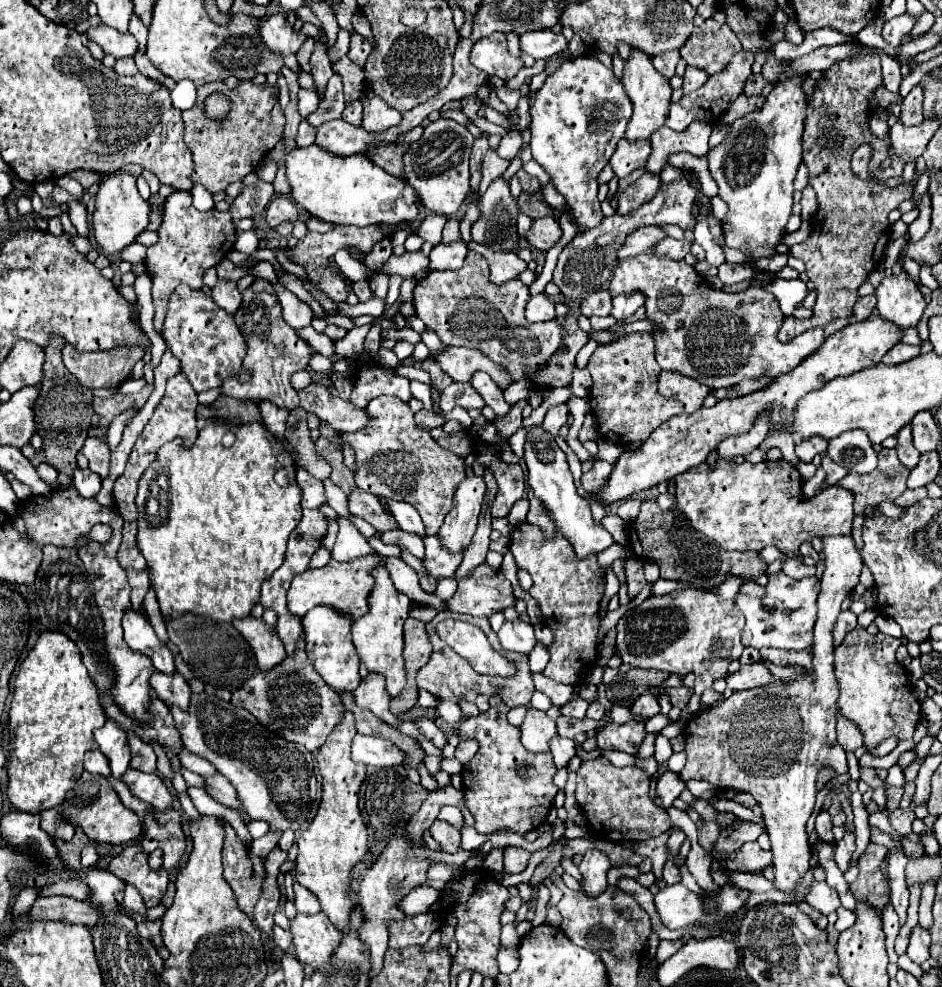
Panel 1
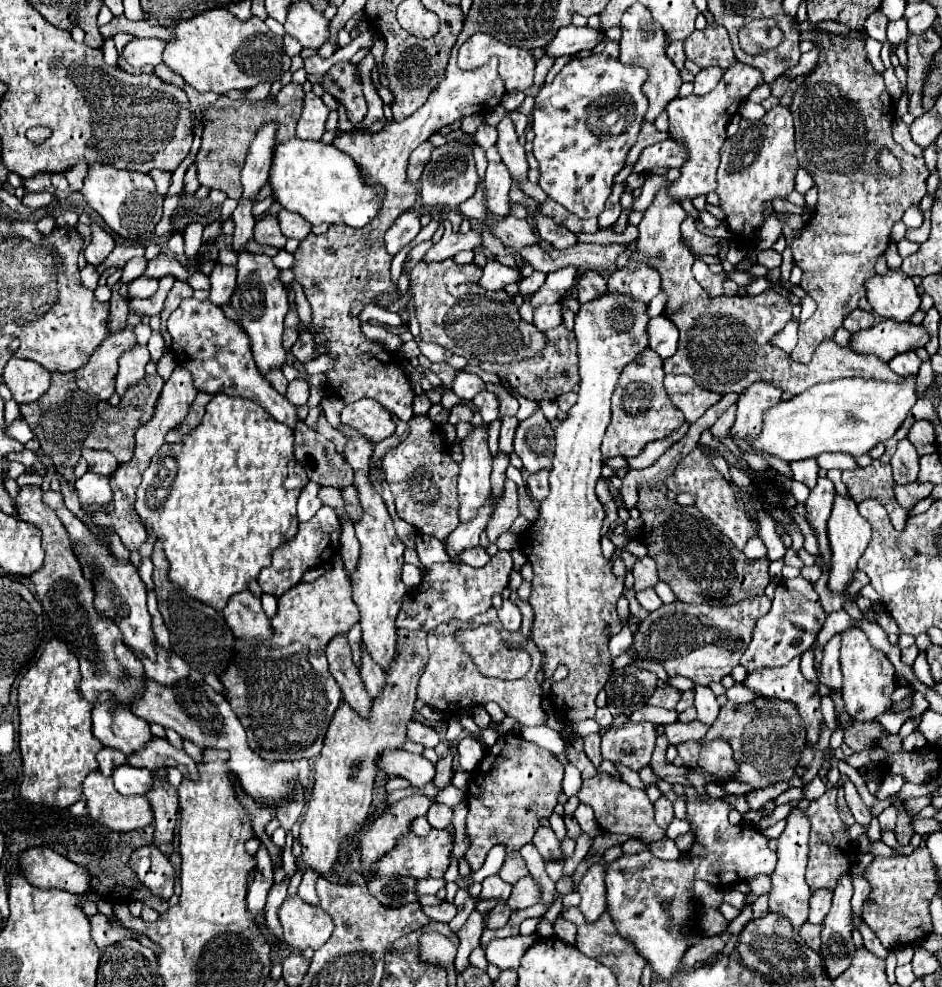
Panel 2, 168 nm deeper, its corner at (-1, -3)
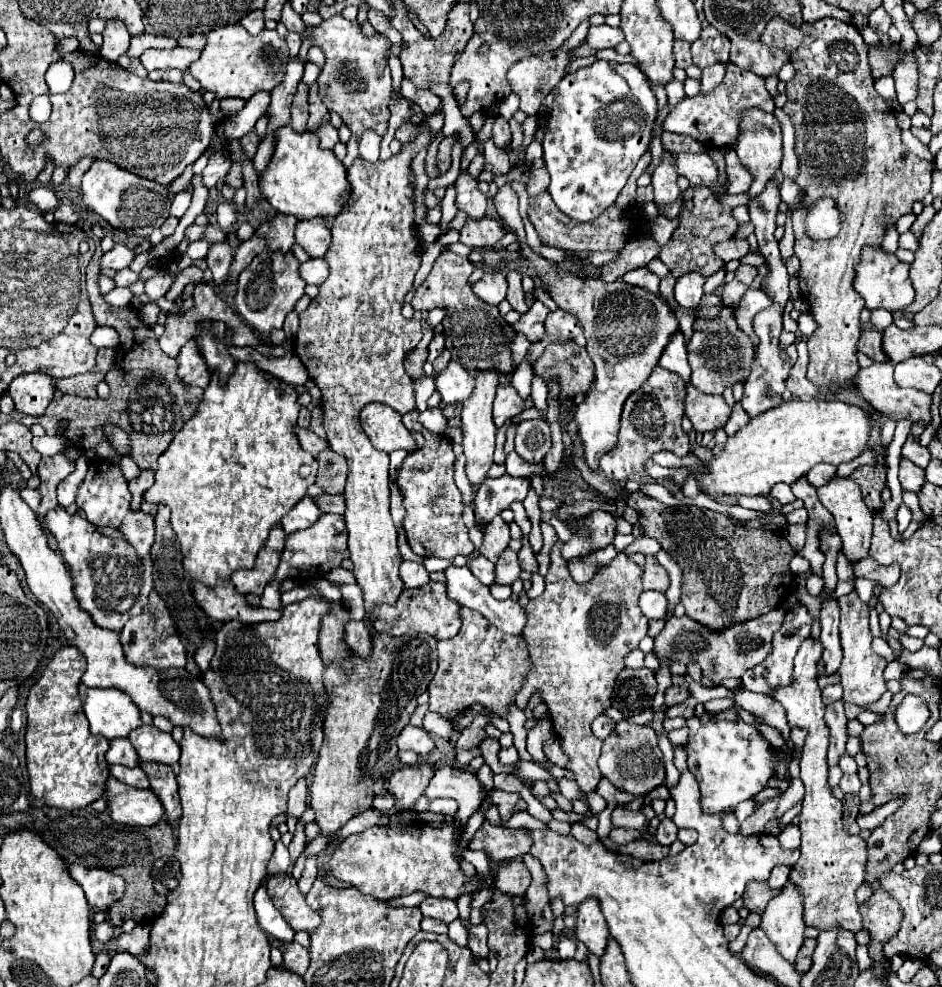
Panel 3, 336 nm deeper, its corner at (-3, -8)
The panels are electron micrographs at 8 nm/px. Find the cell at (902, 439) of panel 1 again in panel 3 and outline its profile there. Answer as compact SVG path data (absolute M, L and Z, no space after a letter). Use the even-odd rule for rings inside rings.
M903 460L899 464L899 482L903 490L911 490L911 492L919 492L921 486L925 484L925 476L923 476L923 468L911 464L911 460Z

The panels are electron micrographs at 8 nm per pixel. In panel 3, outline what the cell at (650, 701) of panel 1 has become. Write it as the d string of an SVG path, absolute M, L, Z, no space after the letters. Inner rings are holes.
M669 686L669 688L665 690L665 704L667 704L667 708L671 708L671 706L675 706L675 704L681 704L681 702L687 700L687 698L689 698L687 688Z

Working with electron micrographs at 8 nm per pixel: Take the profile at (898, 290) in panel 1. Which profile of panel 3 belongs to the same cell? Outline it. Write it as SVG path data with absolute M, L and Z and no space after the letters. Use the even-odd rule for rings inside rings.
M865 248L861 262L857 266L857 276L855 276L855 290L863 296L865 306L869 310L879 310L885 308L889 312L897 312L907 308L915 300L915 292L909 280L909 264L899 262L893 254L885 254L883 248Z

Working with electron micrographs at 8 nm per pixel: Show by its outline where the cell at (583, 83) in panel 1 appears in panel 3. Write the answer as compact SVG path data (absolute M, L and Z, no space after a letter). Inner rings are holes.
M597 60L591 66L567 74L557 84L557 88L553 88L547 94L545 102L539 108L539 126L545 132L543 160L551 176L549 194L557 208L569 218L579 222L591 222L605 208L609 208L621 194L623 186L627 184L627 178L633 172L639 158L647 152L655 116L657 116L655 94L645 74L635 64L613 64Z

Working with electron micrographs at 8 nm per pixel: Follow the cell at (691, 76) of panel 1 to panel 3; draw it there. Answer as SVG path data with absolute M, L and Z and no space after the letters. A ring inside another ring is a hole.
M713 64L709 68L703 70L703 78L701 78L701 94L707 94L711 90L715 90L725 76L725 66L723 64Z

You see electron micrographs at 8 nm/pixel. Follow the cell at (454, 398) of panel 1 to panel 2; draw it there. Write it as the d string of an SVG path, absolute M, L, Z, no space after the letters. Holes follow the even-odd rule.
M481 391L473 401L471 401L475 413L479 413L483 417L483 421L495 421L499 417L499 403L497 397L489 391Z

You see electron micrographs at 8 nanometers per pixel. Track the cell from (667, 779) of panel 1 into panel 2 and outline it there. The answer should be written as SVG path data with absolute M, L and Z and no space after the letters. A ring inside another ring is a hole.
M661 797L657 803L655 803L655 821L657 821L657 825L665 831L667 829L667 825L673 821L673 805L671 805L671 801L667 801L665 797Z

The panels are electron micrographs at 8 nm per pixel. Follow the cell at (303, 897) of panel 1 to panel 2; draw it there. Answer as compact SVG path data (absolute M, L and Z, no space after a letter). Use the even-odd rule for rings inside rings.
M307 869L303 873L303 879L301 879L301 885L299 885L299 897L305 899L307 903L311 905L319 905L319 899L317 899L317 891L315 891L315 881L317 881L319 873L317 871L311 871Z

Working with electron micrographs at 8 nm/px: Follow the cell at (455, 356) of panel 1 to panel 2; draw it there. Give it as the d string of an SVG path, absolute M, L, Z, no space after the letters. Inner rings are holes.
M565 325L557 329L545 331L545 341L547 347L529 359L523 359L519 363L509 363L503 371L501 367L495 367L495 373L499 377L505 377L513 389L517 389L525 399L541 401L541 399L557 399L563 393L573 391L573 387L579 383L579 373L577 373L577 339L575 333L569 331Z

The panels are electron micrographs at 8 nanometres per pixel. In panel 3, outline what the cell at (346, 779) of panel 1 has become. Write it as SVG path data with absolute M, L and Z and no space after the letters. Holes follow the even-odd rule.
M427 634L373 638L373 656L369 662L353 656L353 670L345 672L337 666L325 668L325 688L329 706L325 714L325 740L315 764L315 778L311 786L311 808L315 810L315 824L329 840L357 814L373 808L373 784L399 770L397 736L409 724L417 706L417 694L425 692L435 670L437 650L435 638Z

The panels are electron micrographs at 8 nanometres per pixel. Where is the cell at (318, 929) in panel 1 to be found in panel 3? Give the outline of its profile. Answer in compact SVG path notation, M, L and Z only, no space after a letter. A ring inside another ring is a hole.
M281 874L281 876L269 876L267 878L267 892L275 904L275 908L285 916L287 924L295 932L313 932L319 928L321 918L315 910L311 910L305 902L305 896L299 892L297 882L293 876Z

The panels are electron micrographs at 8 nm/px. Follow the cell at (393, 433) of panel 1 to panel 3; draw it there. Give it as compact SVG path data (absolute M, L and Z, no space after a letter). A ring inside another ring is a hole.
M423 430L425 446L405 456L397 484L403 494L403 502L407 508L405 514L405 532L409 546L419 556L435 556L453 560L457 554L471 554L475 546L469 540L467 526L461 520L463 502L461 492L453 482L453 462L455 454L451 442L443 434L433 434Z

